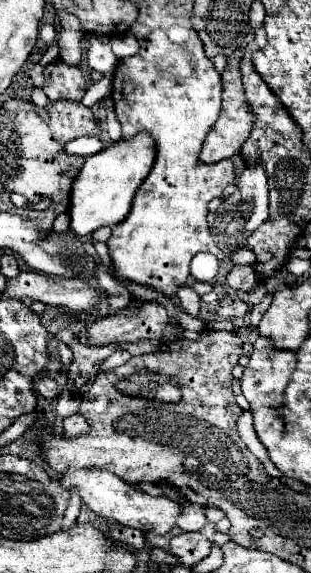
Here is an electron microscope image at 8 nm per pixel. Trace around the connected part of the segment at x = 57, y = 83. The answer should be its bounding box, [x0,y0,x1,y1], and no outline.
[43,61,85,101]

